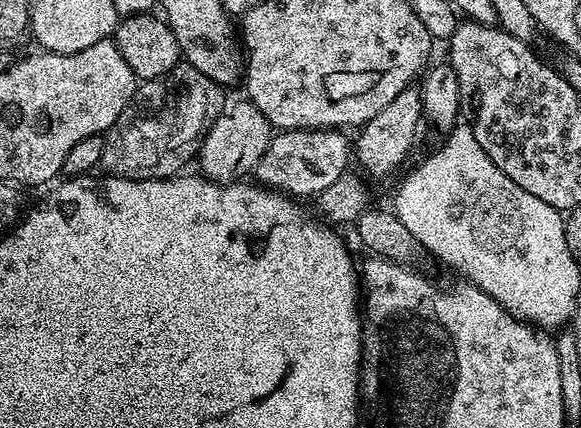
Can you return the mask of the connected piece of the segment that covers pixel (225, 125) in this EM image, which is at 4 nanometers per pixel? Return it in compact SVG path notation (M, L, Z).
M239 95L235 101L234 98L227 100L218 113L218 118L211 123L197 146L198 161L202 164L201 172L211 181L222 183L233 178L237 169L249 170L264 155L271 136L272 126L249 97Z

